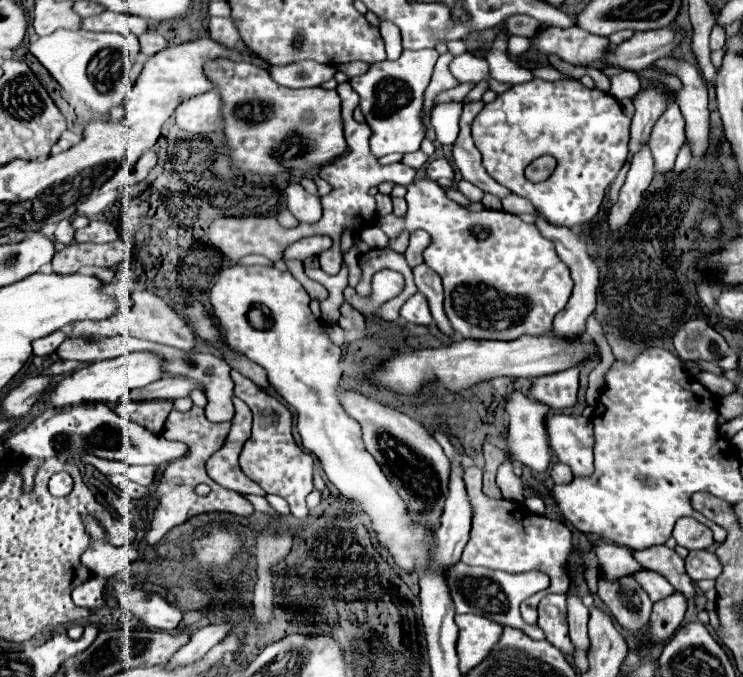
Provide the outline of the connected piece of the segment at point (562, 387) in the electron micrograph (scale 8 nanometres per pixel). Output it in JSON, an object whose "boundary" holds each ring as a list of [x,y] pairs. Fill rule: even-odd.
{"boundary":[[[572,366],[552,376],[540,376],[532,382],[530,392],[548,408],[562,410],[576,404],[578,392],[578,368]]]}

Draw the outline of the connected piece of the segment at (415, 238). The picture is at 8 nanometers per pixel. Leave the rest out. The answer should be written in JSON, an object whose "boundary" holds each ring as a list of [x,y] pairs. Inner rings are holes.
{"boundary":[[[423,230],[412,232],[404,254],[409,265],[416,266],[423,263],[423,252],[424,248],[428,246],[428,240],[430,240],[430,236],[428,236],[427,232]]]}

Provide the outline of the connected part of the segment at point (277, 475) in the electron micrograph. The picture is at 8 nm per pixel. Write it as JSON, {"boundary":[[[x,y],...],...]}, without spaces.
{"boundary":[[[232,370],[232,380],[234,380],[234,396],[244,400],[252,414],[252,436],[246,440],[242,454],[240,454],[240,468],[242,472],[254,480],[264,492],[268,494],[278,494],[286,498],[290,504],[290,514],[294,518],[304,518],[308,514],[306,506],[306,496],[312,492],[312,466],[314,458],[310,452],[302,450],[294,436],[292,436],[292,414],[290,410],[276,400],[272,394],[264,392],[258,384],[254,384],[250,378],[242,376],[238,370]]]}

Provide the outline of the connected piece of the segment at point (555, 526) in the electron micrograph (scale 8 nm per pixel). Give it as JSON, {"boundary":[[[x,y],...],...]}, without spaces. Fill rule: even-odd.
{"boundary":[[[462,466],[462,480],[466,484],[468,502],[472,506],[472,530],[470,540],[462,552],[460,562],[468,566],[484,566],[490,570],[504,570],[504,572],[528,572],[528,570],[540,570],[550,576],[550,586],[530,598],[526,598],[524,604],[520,604],[520,614],[524,622],[536,624],[536,606],[542,596],[550,592],[566,594],[570,586],[570,574],[568,574],[568,562],[570,554],[574,552],[572,544],[572,532],[566,524],[550,520],[540,514],[532,514],[524,504],[504,498],[490,498],[482,492],[483,472],[476,466]]]}

